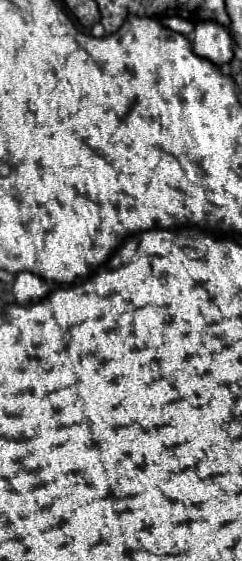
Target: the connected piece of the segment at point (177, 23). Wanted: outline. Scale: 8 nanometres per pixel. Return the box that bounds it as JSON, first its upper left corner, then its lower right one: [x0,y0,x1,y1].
[163,17,193,35]

